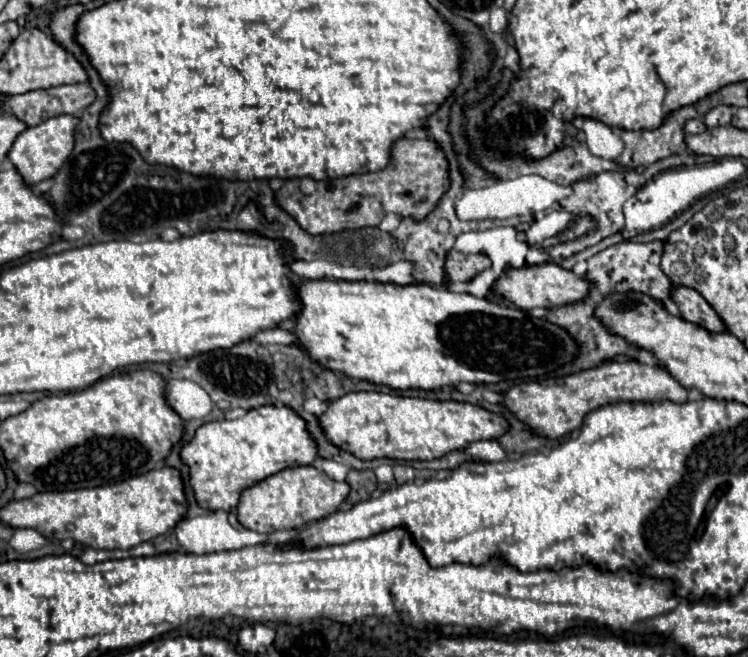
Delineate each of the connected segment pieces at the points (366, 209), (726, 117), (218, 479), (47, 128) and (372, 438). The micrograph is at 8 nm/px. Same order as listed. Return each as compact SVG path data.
M400 138L396 140L396 144L392 144L390 162L386 168L336 180L286 180L284 186L276 190L274 202L284 212L288 212L308 234L326 234L378 226L388 212L394 212L404 218L412 216L416 220L422 220L430 210L434 210L438 198L446 190L448 166L436 142Z
M724 104L712 108L712 110L704 116L704 124L706 124L708 128L726 126L726 124L730 124L730 120L732 120L732 108L730 108L730 106L724 106Z
M260 406L236 420L206 422L180 450L180 460L190 470L190 486L198 506L224 512L236 508L244 488L284 468L306 466L316 456L318 450L304 428L304 420L288 406Z
M54 116L48 118L36 126L26 128L24 132L18 134L18 138L14 140L10 152L8 152L8 160L14 164L14 168L20 172L22 180L26 186L38 184L46 178L52 178L60 166L64 164L64 160L68 158L68 154L72 152L72 144L74 144L74 128L78 124L76 116Z
M350 392L332 400L318 416L326 440L360 460L434 460L476 440L494 440L508 424L500 414L454 400L426 400L382 392Z

